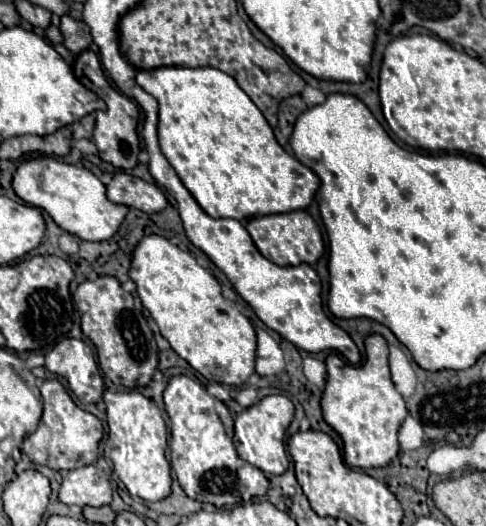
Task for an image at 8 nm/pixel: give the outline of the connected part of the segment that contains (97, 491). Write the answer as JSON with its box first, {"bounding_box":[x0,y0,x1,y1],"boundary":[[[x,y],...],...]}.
{"bounding_box":[59,465,111,507],"boundary":[[[95,465],[73,469],[69,471],[69,475],[63,477],[59,499],[65,505],[79,505],[79,507],[109,505],[111,503],[109,477]]]}

